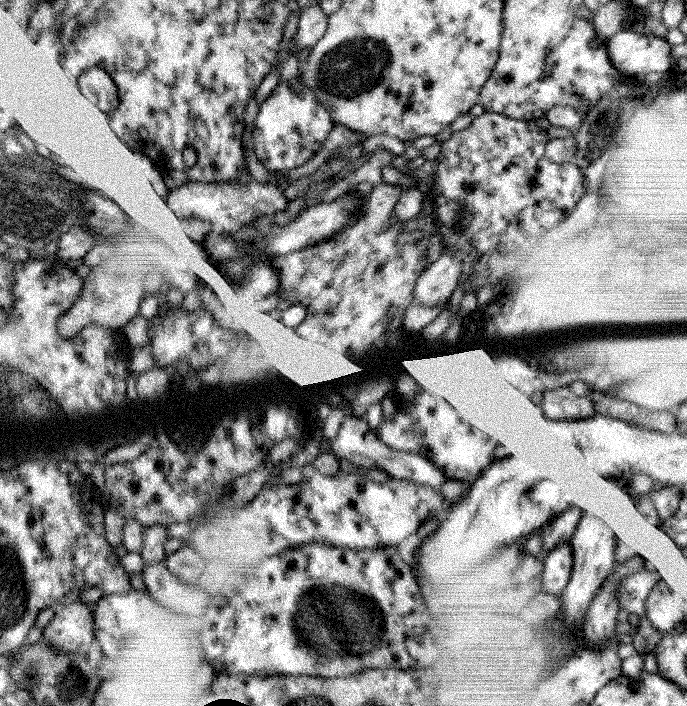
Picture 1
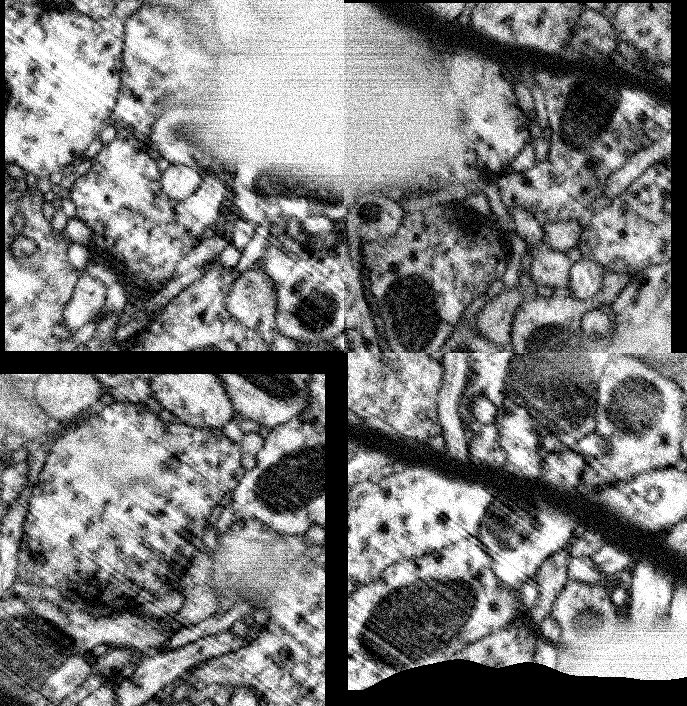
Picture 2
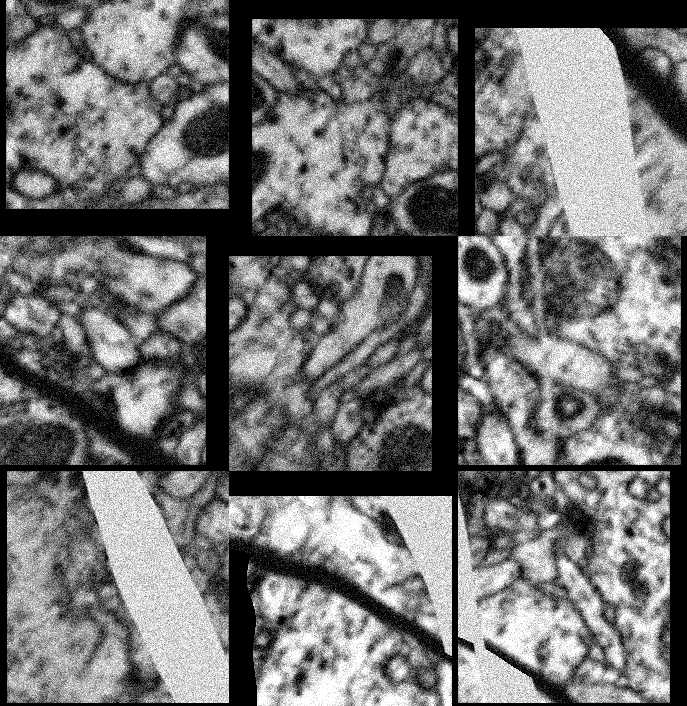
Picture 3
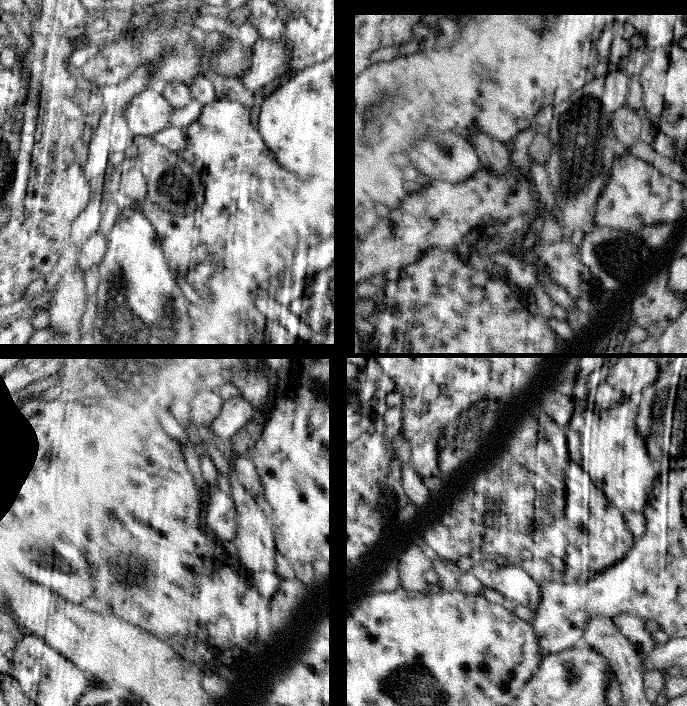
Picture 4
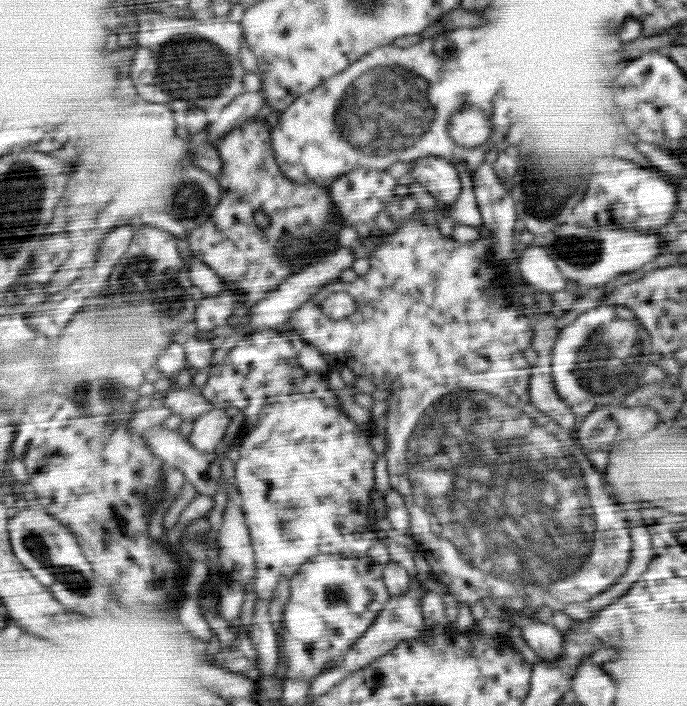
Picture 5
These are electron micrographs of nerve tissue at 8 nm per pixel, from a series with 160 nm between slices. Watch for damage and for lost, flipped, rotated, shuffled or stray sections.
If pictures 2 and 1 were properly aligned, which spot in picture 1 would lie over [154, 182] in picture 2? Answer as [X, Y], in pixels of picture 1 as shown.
[523, 152]

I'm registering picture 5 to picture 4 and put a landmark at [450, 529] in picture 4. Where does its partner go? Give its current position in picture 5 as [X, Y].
[476, 574]

